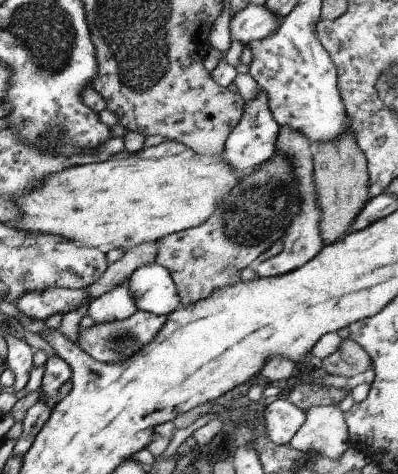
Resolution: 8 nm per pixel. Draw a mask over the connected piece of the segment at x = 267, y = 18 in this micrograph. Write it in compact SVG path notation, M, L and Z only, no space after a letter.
M265 6L243 7L229 18L231 42L248 44L262 37L268 37L277 30L277 16Z

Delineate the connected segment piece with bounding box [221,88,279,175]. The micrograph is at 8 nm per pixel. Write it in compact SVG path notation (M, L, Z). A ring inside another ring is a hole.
M259 88L257 96L249 102L244 102L244 108L237 126L229 132L225 140L225 150L222 152L223 160L231 168L231 172L237 175L244 174L249 169L267 161L275 152L276 138L279 133L277 122L273 120L269 106L267 106L267 94L263 88Z

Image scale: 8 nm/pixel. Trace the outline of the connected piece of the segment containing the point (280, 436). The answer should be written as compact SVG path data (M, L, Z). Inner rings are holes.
M277 398L264 408L264 424L269 440L287 445L288 440L304 422L306 412L299 410L285 398Z

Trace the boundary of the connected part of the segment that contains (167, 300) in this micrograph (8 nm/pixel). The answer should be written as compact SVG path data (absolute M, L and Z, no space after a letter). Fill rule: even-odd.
M155 262L139 266L126 281L137 310L165 316L177 309L180 300L170 272Z

